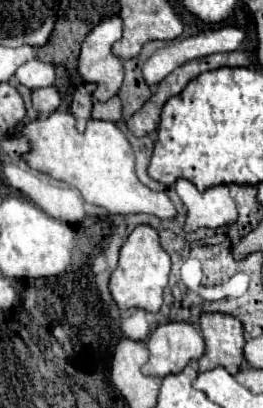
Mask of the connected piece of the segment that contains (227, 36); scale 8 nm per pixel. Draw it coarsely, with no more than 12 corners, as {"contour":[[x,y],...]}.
{"contour":[[221,27],[157,49],[143,67],[149,87],[187,61],[237,51],[243,31]]}

